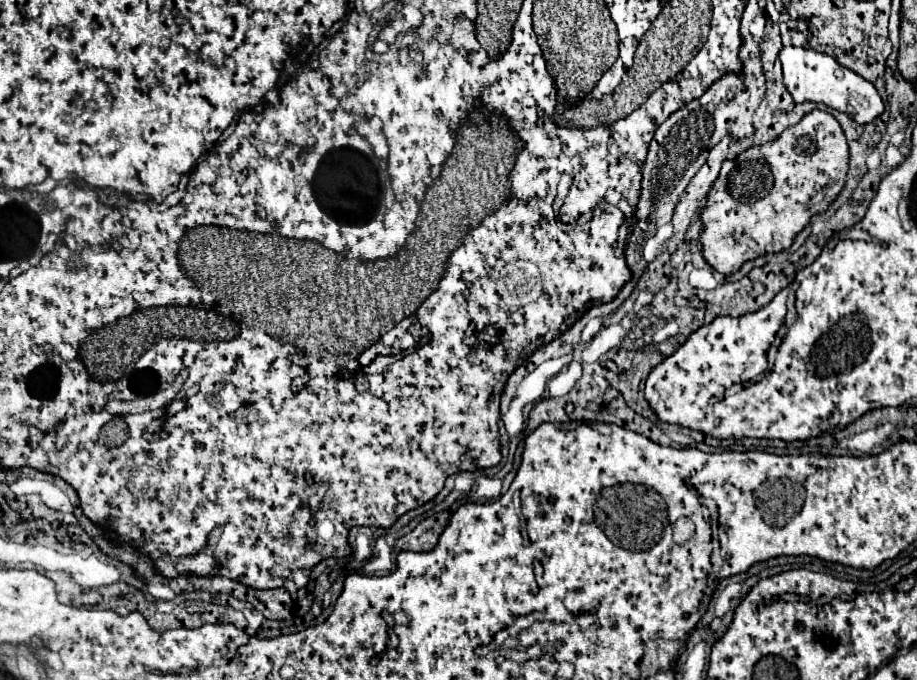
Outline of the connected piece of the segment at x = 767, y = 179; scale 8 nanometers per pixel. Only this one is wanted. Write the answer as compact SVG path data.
M814 109L772 143L752 147L740 153L734 161L724 161L720 175L706 197L708 205L702 213L704 231L700 241L704 247L704 259L716 271L730 275L738 271L748 259L756 259L764 253L780 253L784 249L790 249L794 237L810 223L810 217L824 213L840 195L846 181L848 159L850 149L838 121L830 113Z

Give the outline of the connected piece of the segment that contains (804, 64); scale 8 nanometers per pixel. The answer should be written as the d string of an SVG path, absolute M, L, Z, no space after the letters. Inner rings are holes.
M784 47L780 51L780 61L784 69L784 85L794 101L814 101L834 107L842 113L848 113L858 125L866 125L884 113L884 103L876 91L876 87L854 71L838 65L834 57L818 53L814 49L802 47Z

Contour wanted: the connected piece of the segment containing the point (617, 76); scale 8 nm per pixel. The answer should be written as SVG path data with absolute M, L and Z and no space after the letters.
M622 65L620 67L614 67L614 69L606 69L606 73L602 73L602 77L598 79L598 83L590 89L590 93L586 97L592 97L592 99L602 99L602 95L606 93L612 93L614 87L620 83L624 71L622 71Z

